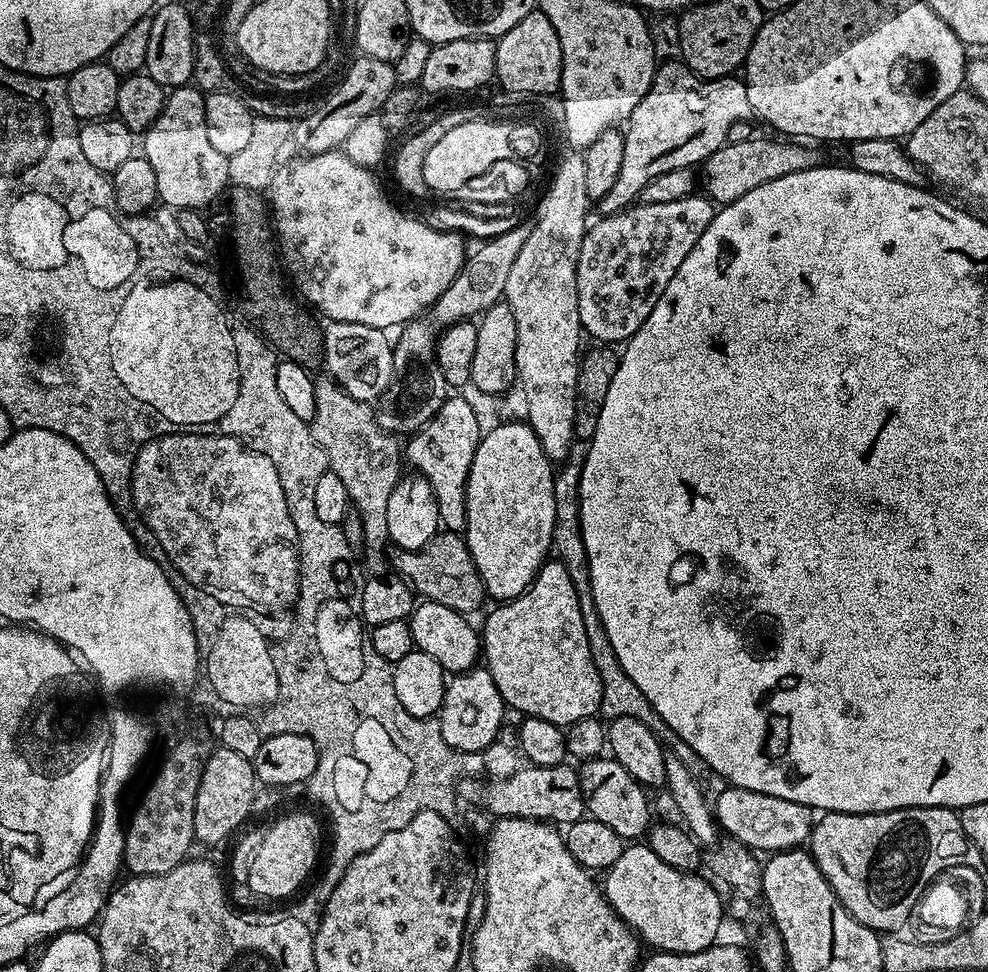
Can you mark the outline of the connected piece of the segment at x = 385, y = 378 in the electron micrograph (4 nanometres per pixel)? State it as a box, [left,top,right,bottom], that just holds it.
[324,321,393,403]

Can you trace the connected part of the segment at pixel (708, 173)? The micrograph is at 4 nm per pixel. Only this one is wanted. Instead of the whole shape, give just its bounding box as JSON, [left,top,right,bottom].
[702,138,825,205]

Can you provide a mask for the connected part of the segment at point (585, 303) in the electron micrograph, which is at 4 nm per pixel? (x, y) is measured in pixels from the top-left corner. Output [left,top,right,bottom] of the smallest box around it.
[576,194,718,346]

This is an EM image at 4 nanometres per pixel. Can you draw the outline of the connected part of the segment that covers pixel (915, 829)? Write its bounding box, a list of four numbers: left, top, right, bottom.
[810,808,970,934]

